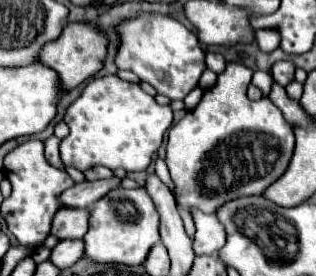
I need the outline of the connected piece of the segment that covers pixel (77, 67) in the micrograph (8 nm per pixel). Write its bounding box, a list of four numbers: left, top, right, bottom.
[37,22,107,92]

